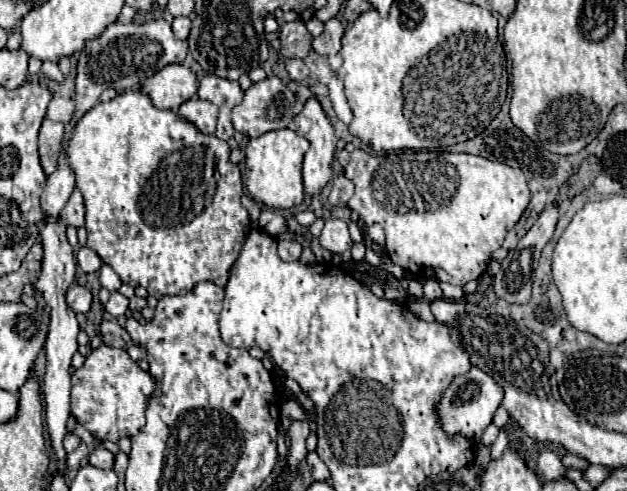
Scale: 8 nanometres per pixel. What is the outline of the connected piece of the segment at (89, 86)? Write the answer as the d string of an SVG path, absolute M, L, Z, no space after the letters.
M157 19L151 23L129 23L129 25L123 25L117 21L111 23L99 39L87 41L83 53L79 55L77 93L75 93L77 109L71 125L75 125L83 113L87 113L91 107L99 103L101 91L109 87L121 91L121 89L139 85L147 77L163 69L165 65L183 63L185 55L187 55L185 43L173 35L171 25L165 19Z

